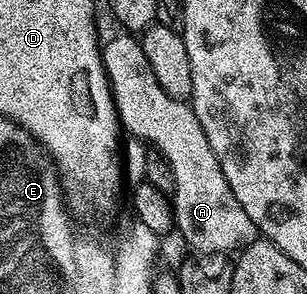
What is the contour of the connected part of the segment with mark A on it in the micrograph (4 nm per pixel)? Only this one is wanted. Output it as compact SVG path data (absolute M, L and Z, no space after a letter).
M120 34L124 36L112 36L105 39L102 44L104 57L104 69L106 78L112 87L112 97L116 103L116 113L120 119L120 127L129 137L143 140L148 146L163 156L174 174L175 192L171 193L170 199L174 209L174 228L182 239L188 243L189 253L200 258L210 256L222 256L236 254L248 247L253 240L257 239L258 229L254 222L250 222L250 214L242 210L242 202L234 198L234 190L230 190L230 182L226 182L226 174L222 174L222 166L210 150L210 141L206 139L206 130L202 130L202 122L194 114L191 103L170 98L162 86L158 86L158 78L154 78L154 69L142 50L139 39L132 34Z

